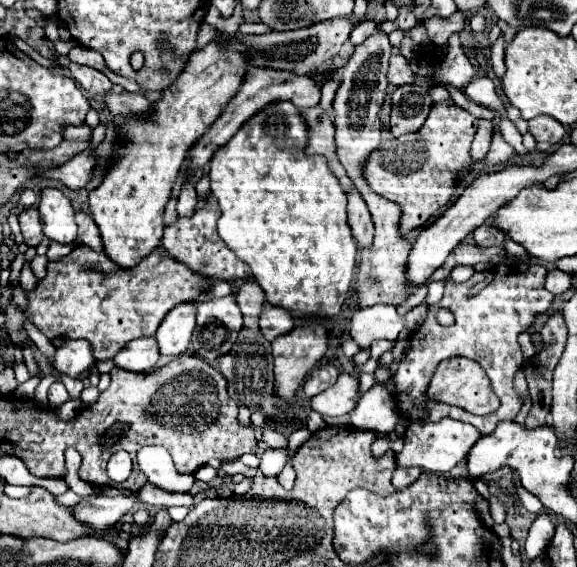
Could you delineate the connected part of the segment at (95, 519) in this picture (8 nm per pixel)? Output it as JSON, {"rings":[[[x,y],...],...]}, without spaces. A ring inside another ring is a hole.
{"rings":[[[130,491],[130,495],[120,493],[116,497],[96,495],[92,499],[80,501],[78,507],[74,509],[74,513],[82,523],[86,523],[90,527],[110,529],[116,523],[120,523],[120,519],[138,505],[140,505],[138,491]]]}

